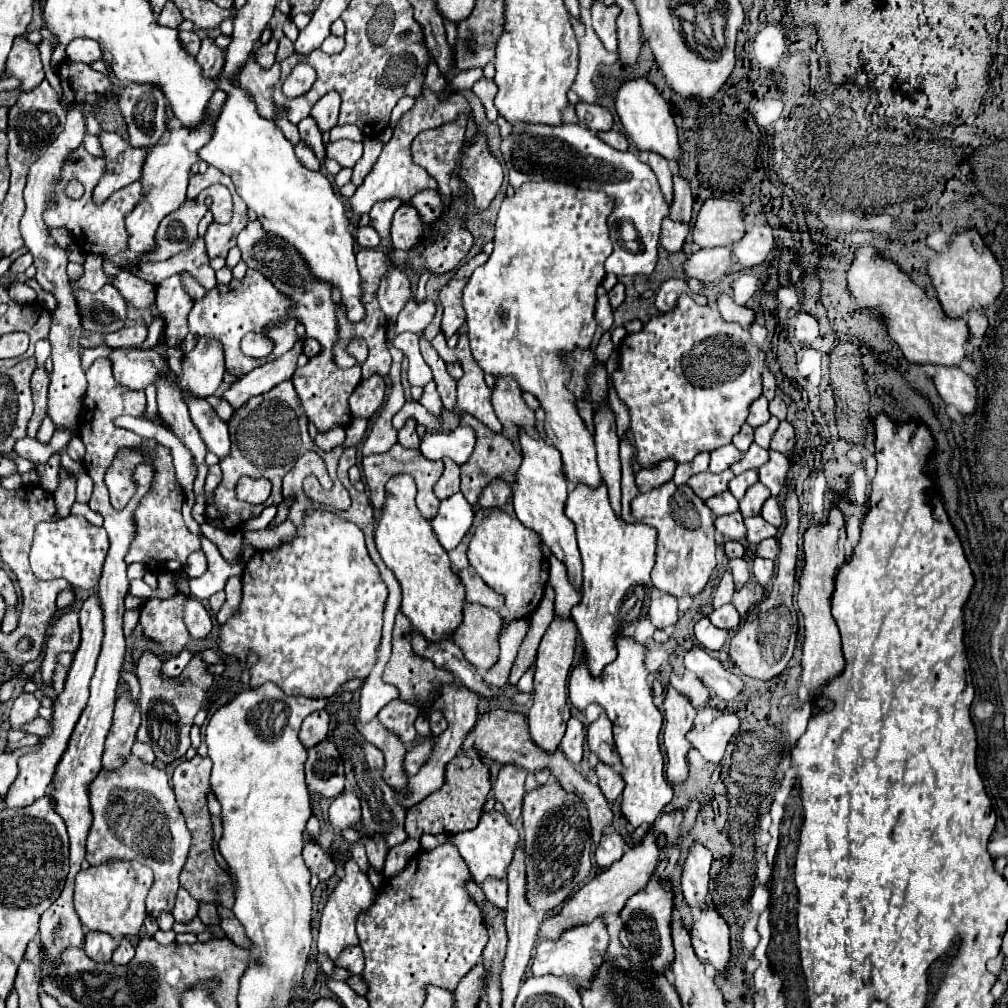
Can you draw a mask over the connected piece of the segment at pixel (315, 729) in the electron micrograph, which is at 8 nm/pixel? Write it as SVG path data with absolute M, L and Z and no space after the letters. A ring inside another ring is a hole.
M324 708L308 714L302 722L300 736L298 736L304 748L312 748L318 742L322 742L328 736L328 726L330 726L330 714Z

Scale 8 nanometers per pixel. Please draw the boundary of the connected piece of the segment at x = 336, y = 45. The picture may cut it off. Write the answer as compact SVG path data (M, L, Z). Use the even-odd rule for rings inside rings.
M328 36L328 38L324 40L324 44L320 46L320 50L322 50L322 52L326 52L326 54L338 54L338 52L342 52L342 50L344 50L344 38Z

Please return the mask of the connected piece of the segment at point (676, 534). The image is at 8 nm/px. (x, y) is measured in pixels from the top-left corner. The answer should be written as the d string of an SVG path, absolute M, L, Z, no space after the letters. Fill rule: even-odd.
M672 480L664 486L638 494L632 500L632 514L638 522L650 524L658 530L658 552L652 570L652 584L676 598L684 592L696 596L704 590L716 568L716 540L714 518L716 514L700 500L688 484L676 486Z

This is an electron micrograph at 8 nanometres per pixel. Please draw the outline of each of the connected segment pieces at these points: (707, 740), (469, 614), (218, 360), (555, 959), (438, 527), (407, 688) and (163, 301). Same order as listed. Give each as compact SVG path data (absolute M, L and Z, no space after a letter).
M720 714L704 730L688 732L688 740L708 762L718 764L724 758L730 738L736 736L738 730L740 730L740 718L736 714Z
M466 604L464 620L454 634L454 642L460 646L472 666L490 670L498 662L498 640L502 636L502 630L504 622L500 620L500 614L484 606Z
M200 338L196 348L184 356L184 370L180 378L184 388L200 398L206 398L216 392L224 374L224 348L220 340Z
M596 918L596 922L588 926L578 926L562 934L556 942L540 942L536 946L536 954L532 960L532 974L534 976L544 976L544 974L554 974L554 976L566 976L568 980L574 980L576 984L588 988L590 978L594 976L596 966L602 964L604 960L604 950L608 946L608 932L602 924L604 918Z
M456 492L450 498L440 502L438 514L432 520L432 528L434 528L442 548L450 552L452 548L456 548L462 542L462 538L470 530L472 522L474 522L472 506L466 502L462 492Z
M398 612L396 624L394 624L394 636L392 636L392 658L390 658L390 662L388 662L386 670L384 670L386 672L384 678L386 678L386 682L392 682L392 684L398 686L398 690L400 690L398 698L400 700L422 708L422 706L430 704L430 694L432 692L436 692L442 684L456 682L456 678L452 674L448 674L446 670L436 668L432 662L428 662L428 660L424 660L424 658L420 658L420 656L416 656L412 652L410 630L412 630L412 626L410 626L408 618L402 612Z
M170 276L156 286L156 306L162 306L166 320L166 344L178 346L188 334L186 316L194 306L192 298L188 298L180 284L180 276Z

